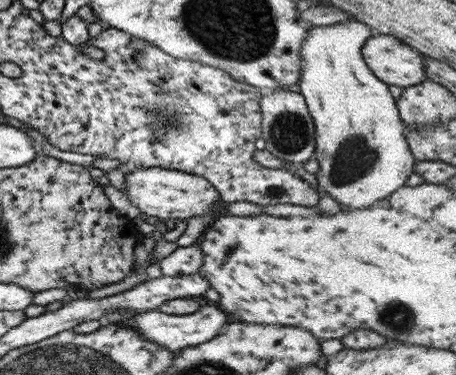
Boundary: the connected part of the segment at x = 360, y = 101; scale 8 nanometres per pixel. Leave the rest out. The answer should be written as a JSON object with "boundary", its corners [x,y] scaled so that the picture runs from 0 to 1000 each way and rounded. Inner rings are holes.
{"boundary":[[[770,48],[732,67],[682,69],[658,120],[654,243],[689,333],[689,421],[697,429],[693,488],[748,555],[754,547],[807,552],[820,536],[849,531],[890,488],[912,432],[890,381],[888,339],[851,245],[851,227],[825,211],[794,157],[794,123],[816,93],[820,85],[803,64]]]}

